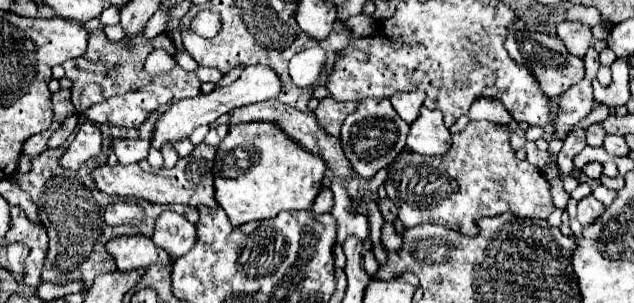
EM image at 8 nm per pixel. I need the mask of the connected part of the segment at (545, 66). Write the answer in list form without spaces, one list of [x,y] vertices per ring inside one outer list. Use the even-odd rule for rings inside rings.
[[[515,21],[507,27],[505,49],[517,65],[523,65],[533,73],[543,95],[547,95],[549,99],[557,99],[559,93],[565,93],[565,89],[569,89],[569,85],[575,85],[585,75],[583,59],[569,57],[569,53],[565,53],[565,47],[561,45],[561,41],[557,41],[555,37],[527,29],[523,21]]]

